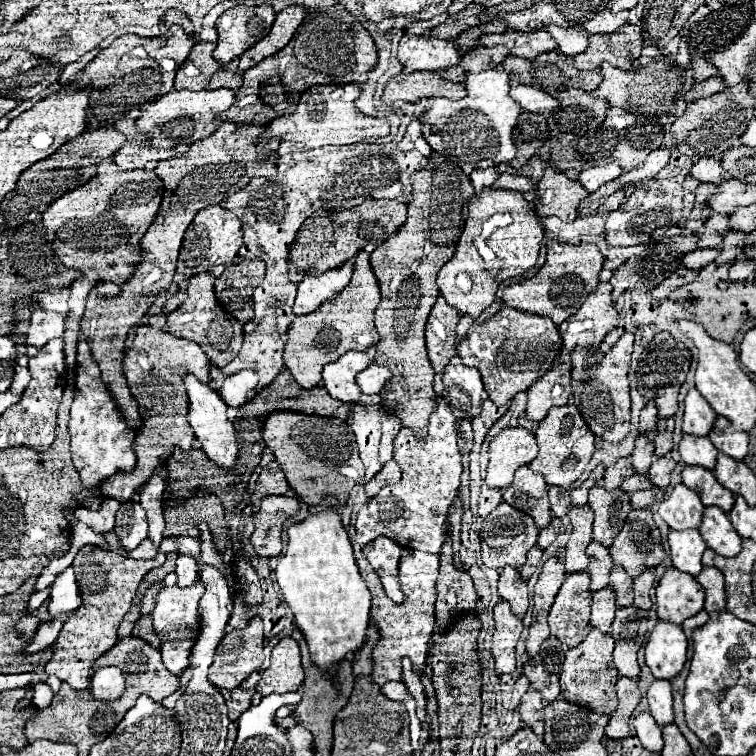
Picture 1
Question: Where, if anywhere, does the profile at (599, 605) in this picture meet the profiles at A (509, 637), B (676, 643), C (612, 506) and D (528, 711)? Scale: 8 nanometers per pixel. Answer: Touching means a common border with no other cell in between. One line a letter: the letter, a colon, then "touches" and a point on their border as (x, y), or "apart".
A: apart
B: apart
C: apart
D: apart

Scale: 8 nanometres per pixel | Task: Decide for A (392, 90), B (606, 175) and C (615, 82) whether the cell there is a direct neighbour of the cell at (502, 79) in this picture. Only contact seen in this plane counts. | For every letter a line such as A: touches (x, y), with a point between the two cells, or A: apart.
A: touches (450, 99)
B: apart
C: apart

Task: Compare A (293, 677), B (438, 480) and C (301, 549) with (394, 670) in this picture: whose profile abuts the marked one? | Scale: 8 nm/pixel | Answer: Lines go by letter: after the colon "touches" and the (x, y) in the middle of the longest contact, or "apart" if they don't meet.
A: apart
B: touches (421, 550)
C: touches (367, 587)

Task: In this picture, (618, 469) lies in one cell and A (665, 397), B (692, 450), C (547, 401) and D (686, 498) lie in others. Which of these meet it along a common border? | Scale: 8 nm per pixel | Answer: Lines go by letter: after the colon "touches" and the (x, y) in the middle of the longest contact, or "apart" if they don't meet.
A: apart
B: apart
C: apart
D: apart

